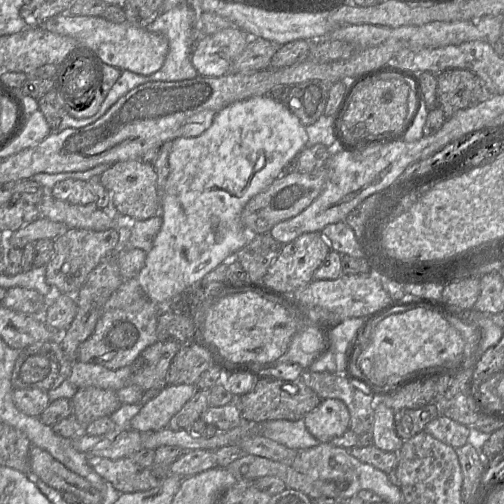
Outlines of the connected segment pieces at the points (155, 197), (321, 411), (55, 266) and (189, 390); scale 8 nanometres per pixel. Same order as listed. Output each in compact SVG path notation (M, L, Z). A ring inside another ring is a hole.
M128 160L110 165L101 175L102 185L110 192L111 206L128 220L146 220L160 212L158 177L152 164L142 160Z
M323 399L303 418L307 430L320 442L330 441L349 429L350 414L345 403L339 399Z
M113 228L105 231L67 229L54 240L55 255L45 266L47 283L55 293L75 295L90 272L114 250L118 241L118 232Z
M194 384L166 385L158 396L141 407L129 427L140 433L168 427L170 419L197 391Z

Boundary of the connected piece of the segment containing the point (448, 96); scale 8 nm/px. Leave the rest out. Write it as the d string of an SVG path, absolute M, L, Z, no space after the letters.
M449 69L437 74L437 99L438 106L443 110L446 120L457 111L477 104L493 94L486 93L486 89L477 75L465 69Z

